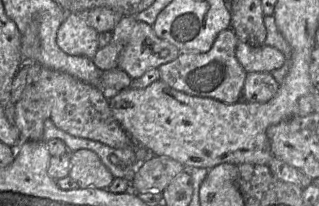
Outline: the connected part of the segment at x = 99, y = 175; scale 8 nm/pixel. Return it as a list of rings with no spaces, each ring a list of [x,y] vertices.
[[[89,149],[70,152],[70,163],[69,177],[77,182],[79,188],[106,190],[114,180],[100,157]]]

